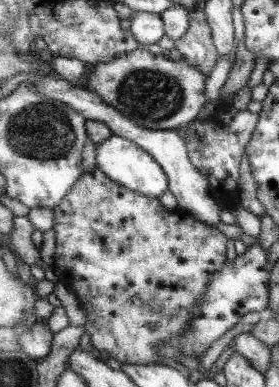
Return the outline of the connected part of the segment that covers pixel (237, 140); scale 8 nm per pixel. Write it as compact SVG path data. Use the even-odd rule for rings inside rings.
M220 103L206 120L194 120L186 128L184 143L190 163L207 179L209 193L220 207L229 208L238 201L238 163L258 121L259 116L254 113L237 111L230 104Z

